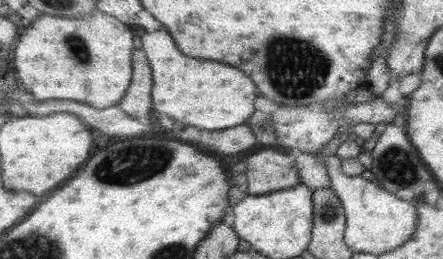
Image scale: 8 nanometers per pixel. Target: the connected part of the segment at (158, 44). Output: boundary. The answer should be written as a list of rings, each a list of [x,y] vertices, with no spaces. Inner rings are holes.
[[[166,29],[146,33],[141,41],[153,67],[153,99],[156,111],[202,129],[225,130],[234,125],[249,123],[256,111],[254,101],[260,93],[256,83],[244,71],[226,63],[192,59],[184,55]]]

